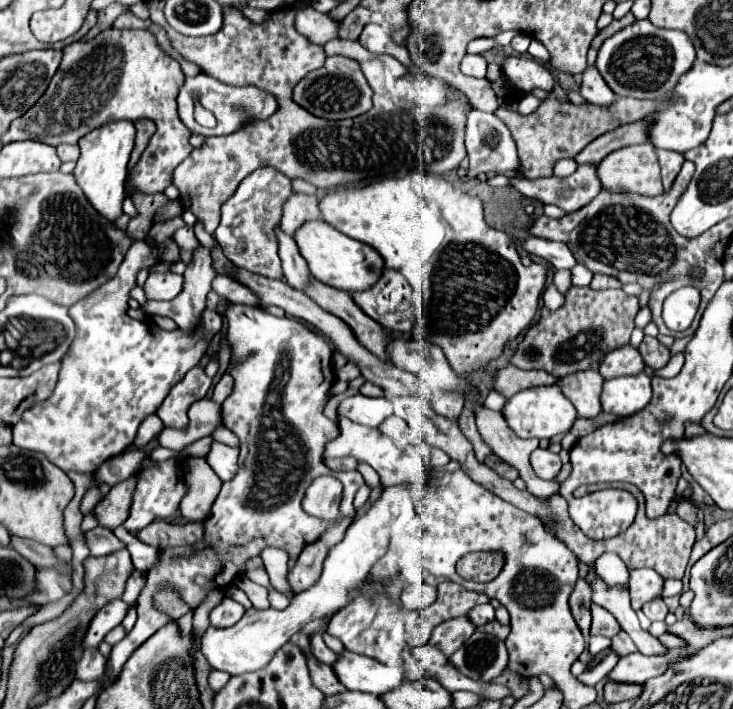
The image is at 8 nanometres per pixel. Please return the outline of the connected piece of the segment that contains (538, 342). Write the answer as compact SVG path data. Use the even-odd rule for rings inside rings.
M571 286L565 292L565 304L559 310L551 312L541 308L539 320L517 344L517 350L509 362L521 370L551 372L555 378L579 370L597 370L607 352L629 344L637 310L639 298L627 296L623 290L591 290L589 286Z

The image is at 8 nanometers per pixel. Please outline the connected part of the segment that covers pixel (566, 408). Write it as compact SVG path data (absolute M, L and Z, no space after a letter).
M555 384L551 386L535 386L535 388L525 388L519 390L515 396L511 396L503 410L501 410L507 426L519 436L519 438L547 438L551 440L557 434L565 434L571 430L577 412L573 404L559 392Z

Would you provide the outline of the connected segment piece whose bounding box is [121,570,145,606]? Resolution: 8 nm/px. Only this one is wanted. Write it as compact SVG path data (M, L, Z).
M135 570L131 574L131 578L127 580L127 588L125 588L125 594L123 594L121 600L133 606L135 600L137 600L137 596L139 596L139 592L143 590L143 586L145 586L145 574L139 572L139 570Z

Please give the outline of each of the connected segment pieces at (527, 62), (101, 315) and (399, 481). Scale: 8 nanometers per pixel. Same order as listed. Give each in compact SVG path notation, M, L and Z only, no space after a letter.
M505 58L503 62L503 74L517 86L519 92L529 94L533 88L541 88L551 92L555 86L555 80L551 72L535 62L533 58Z
M139 240L137 246L131 246L119 266L119 272L115 274L115 280L109 280L107 284L103 284L103 288L91 292L69 308L69 316L77 326L77 336L63 356L57 386L51 398L41 404L33 404L29 410L23 412L21 422L13 426L15 446L45 454L49 462L59 466L63 472L91 474L105 460L125 452L133 444L139 424L149 414L155 414L167 392L189 372L189 368L199 364L201 356L207 352L207 340L211 340L211 336L215 336L223 324L217 310L204 310L199 328L193 334L185 334L179 328L173 332L165 332L153 322L129 318L129 266L151 266L151 246L147 246L143 240Z
M339 418L339 428L341 428L341 436L337 440L333 440L331 444L327 444L325 458L353 456L357 460L363 460L363 462L371 464L377 470L383 486L403 486L403 484L417 486L417 472L423 472L423 468L419 468L419 464L411 462L411 458L401 448L397 448L391 442L391 438L383 436L381 430L359 426L351 420L343 420L343 418Z

